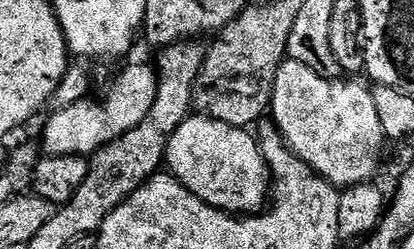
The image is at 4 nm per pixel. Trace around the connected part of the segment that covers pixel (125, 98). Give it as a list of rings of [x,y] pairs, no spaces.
[[[145,62],[124,63],[125,71],[113,82],[113,87],[96,102],[93,96],[86,96],[81,101],[62,110],[53,110],[41,130],[40,145],[46,155],[88,156],[100,147],[114,142],[119,136],[131,132],[151,112],[157,95],[157,71]]]

